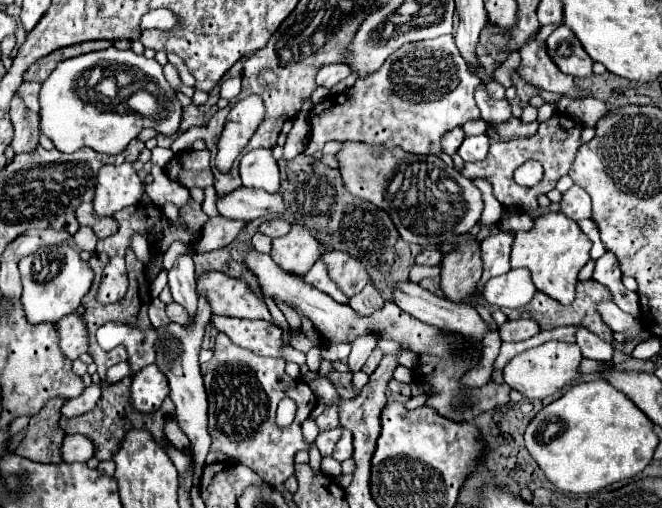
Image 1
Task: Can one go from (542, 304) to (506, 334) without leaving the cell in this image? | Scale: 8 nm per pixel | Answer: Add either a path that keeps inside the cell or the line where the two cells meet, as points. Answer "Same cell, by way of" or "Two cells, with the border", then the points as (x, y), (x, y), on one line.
Two cells, with the border (508, 320), (514, 320), (514, 318), (534, 319), (541, 326), (542, 330)

